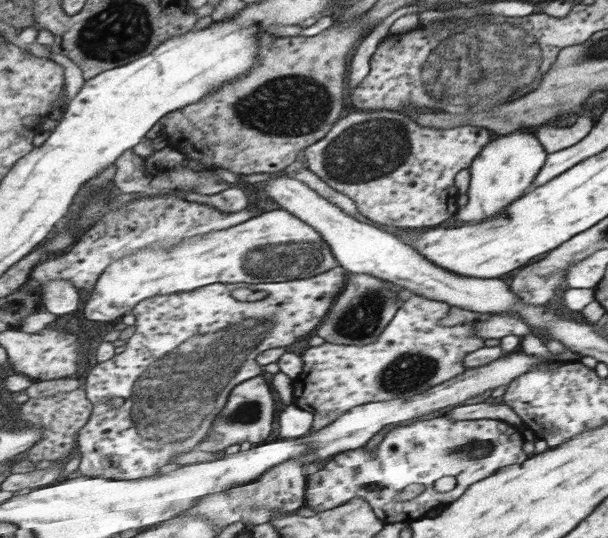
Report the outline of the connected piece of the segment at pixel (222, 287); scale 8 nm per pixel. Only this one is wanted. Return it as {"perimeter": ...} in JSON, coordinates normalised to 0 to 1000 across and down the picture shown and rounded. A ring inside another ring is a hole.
{"perimeter":[[[561,494],[546,496],[535,507],[516,511],[515,515],[490,517],[484,522],[465,524],[428,524],[428,530],[408,530],[408,537],[418,541],[438,541],[441,548],[434,556],[421,559],[390,559],[375,543],[373,526],[345,528],[336,535],[321,537],[317,543],[289,543],[283,548],[260,548],[245,558],[232,559],[217,584],[222,587],[222,621],[209,634],[207,649],[191,658],[184,667],[171,675],[160,675],[143,697],[138,721],[145,742],[156,753],[148,783],[127,809],[127,823],[130,840],[133,842],[132,879],[135,885],[188,888],[189,894],[209,894],[211,890],[235,890],[235,887],[253,885],[260,879],[273,875],[273,868],[280,870],[280,853],[285,849],[327,833],[339,810],[345,809],[345,796],[355,781],[355,773],[368,764],[372,747],[375,747],[378,732],[390,716],[406,710],[416,701],[434,693],[431,678],[424,675],[424,662],[436,652],[456,647],[474,647],[480,638],[498,634],[500,626],[510,626],[510,619],[516,619],[516,612],[523,612],[523,604],[535,595],[536,586],[543,582],[549,559],[556,556],[556,548],[563,545],[569,522],[576,522],[569,507],[569,500]],[[184,738],[204,738],[204,751],[197,757],[183,758],[176,743]]]}

